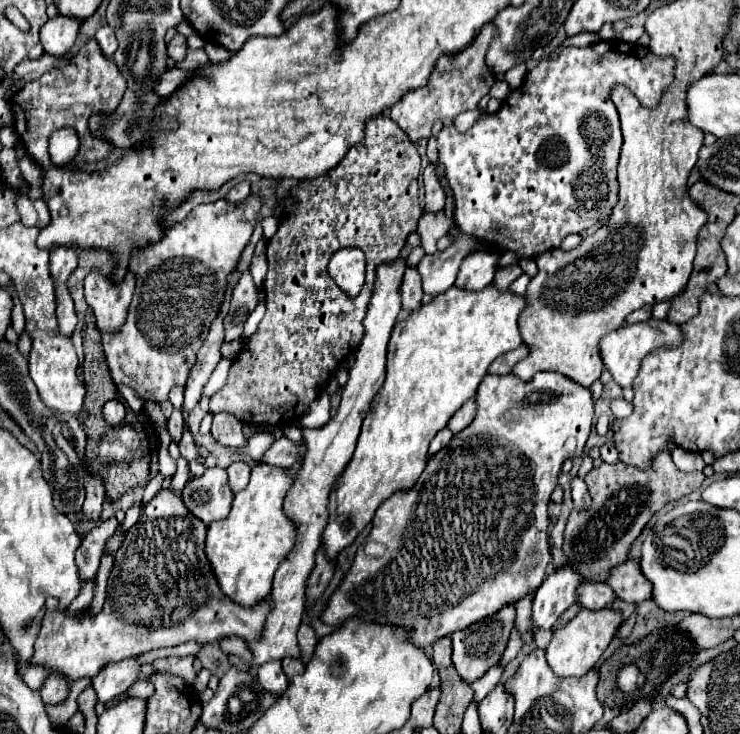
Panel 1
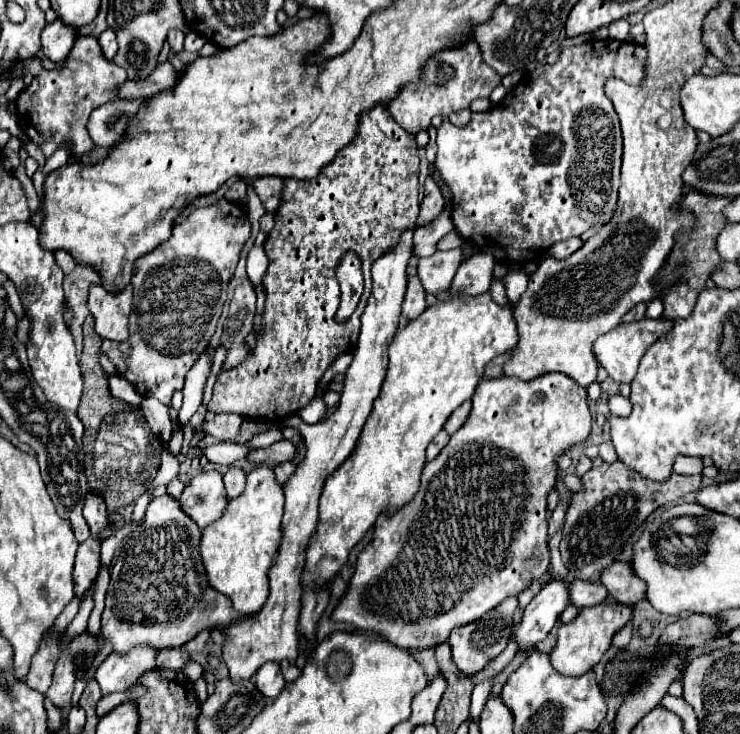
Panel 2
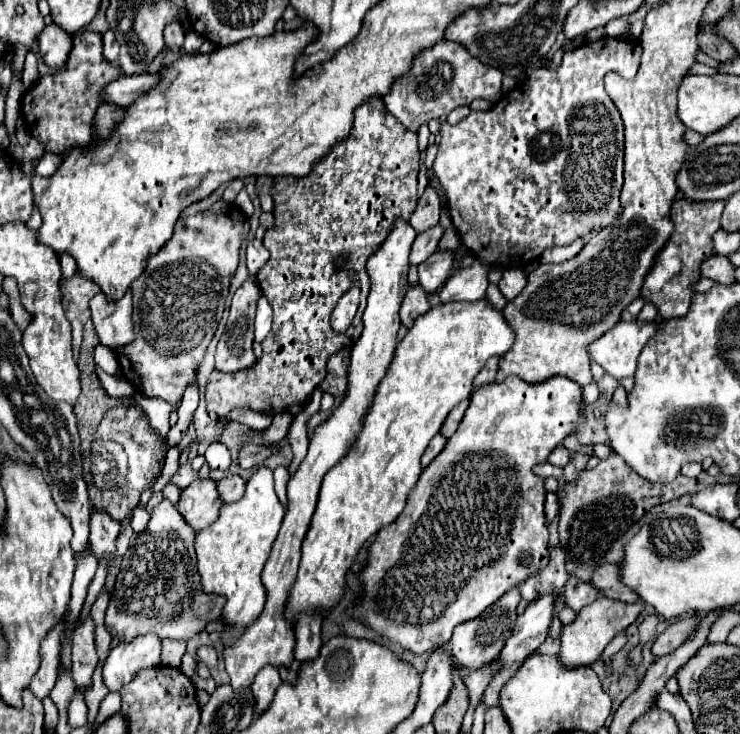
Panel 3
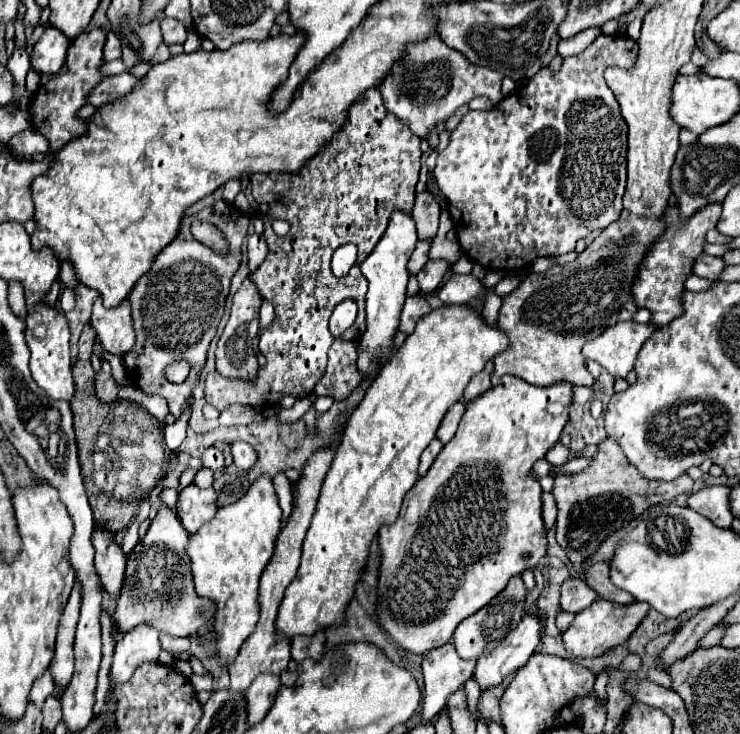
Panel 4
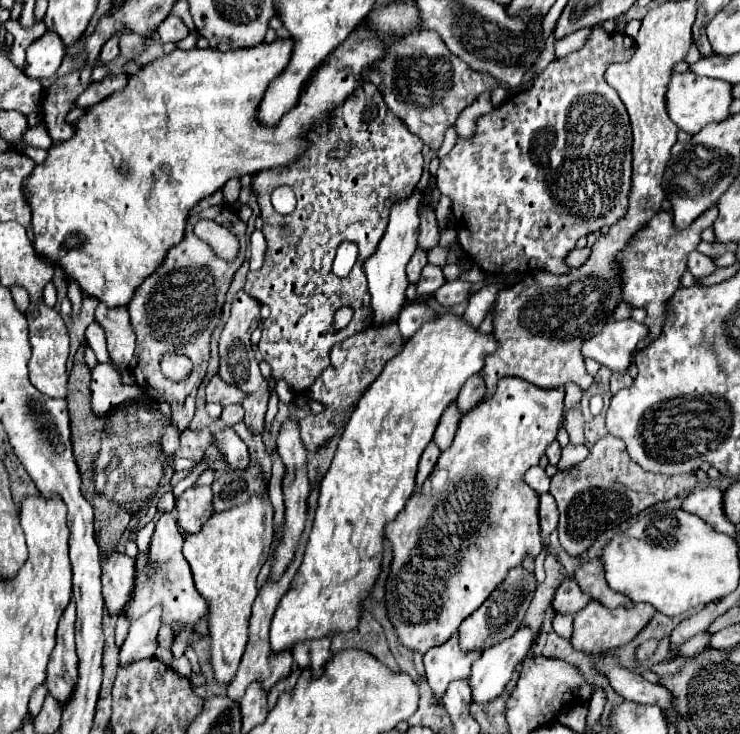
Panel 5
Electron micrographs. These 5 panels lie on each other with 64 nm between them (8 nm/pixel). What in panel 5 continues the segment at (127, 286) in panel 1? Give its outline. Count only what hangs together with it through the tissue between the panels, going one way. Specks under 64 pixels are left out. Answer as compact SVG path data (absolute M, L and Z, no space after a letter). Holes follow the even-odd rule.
M104 302L96 308L96 322L106 332L108 354L114 366L128 366L134 354L134 330L130 326L126 306L108 308Z

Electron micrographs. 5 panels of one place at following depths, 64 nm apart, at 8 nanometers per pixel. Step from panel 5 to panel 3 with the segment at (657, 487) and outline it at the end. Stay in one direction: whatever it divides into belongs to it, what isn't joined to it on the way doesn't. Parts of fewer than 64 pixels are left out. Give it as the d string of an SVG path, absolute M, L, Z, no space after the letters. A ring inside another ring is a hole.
M612 452L606 460L600 460L596 468L582 470L576 480L564 484L564 496L560 498L560 520L558 520L558 534L560 534L560 548L566 556L566 568L572 576L588 582L592 576L592 570L600 564L600 558L606 554L610 544L622 536L636 520L640 520L652 506L658 506L662 502L670 502L674 498L680 498L682 494L692 494L696 488L694 478L678 476L670 484L654 484L644 478L640 478L616 452Z

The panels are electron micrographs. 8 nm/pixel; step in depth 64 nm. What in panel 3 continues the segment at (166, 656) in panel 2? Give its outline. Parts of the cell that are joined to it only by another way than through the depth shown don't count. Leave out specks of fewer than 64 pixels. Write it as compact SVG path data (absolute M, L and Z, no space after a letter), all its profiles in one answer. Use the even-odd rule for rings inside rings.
M162 640L162 662L180 668L180 658L186 652L186 642L182 640Z

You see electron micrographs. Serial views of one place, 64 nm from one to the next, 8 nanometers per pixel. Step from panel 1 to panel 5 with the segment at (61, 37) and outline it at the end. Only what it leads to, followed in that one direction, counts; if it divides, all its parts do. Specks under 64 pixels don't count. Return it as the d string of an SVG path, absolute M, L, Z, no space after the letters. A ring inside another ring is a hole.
M46 32L40 40L32 42L26 50L26 64L24 74L28 78L50 78L60 68L60 62L66 54L64 44L60 42L60 36L54 32Z

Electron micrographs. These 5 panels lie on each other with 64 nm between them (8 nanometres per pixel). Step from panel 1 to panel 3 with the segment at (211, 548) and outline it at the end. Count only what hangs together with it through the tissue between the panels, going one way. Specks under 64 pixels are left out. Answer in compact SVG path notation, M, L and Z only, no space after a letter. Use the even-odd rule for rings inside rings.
M262 466L248 480L246 494L234 504L224 504L218 520L196 534L194 550L200 586L206 594L226 598L222 612L222 622L226 626L226 632L222 634L224 646L230 646L252 622L256 622L264 608L264 584L260 582L260 574L280 530L282 518L284 508L274 492L272 470Z

